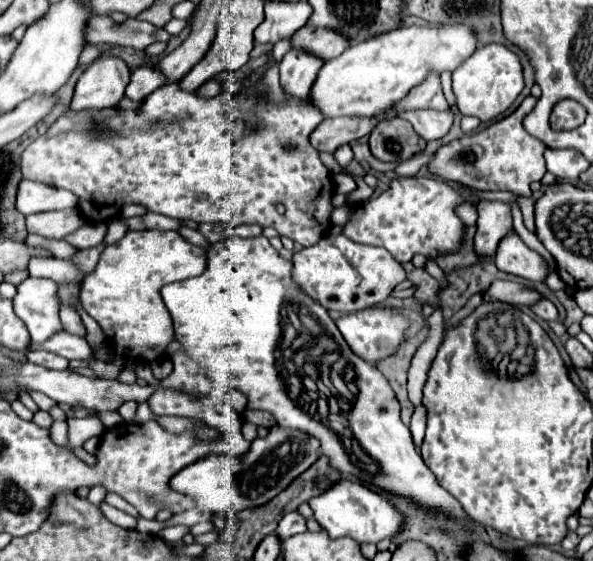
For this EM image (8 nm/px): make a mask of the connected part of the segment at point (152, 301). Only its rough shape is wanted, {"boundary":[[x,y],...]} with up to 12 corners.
{"boundary":[[128,231],[84,279],[84,311],[134,357],[166,357],[160,289],[206,251],[178,231]]}

